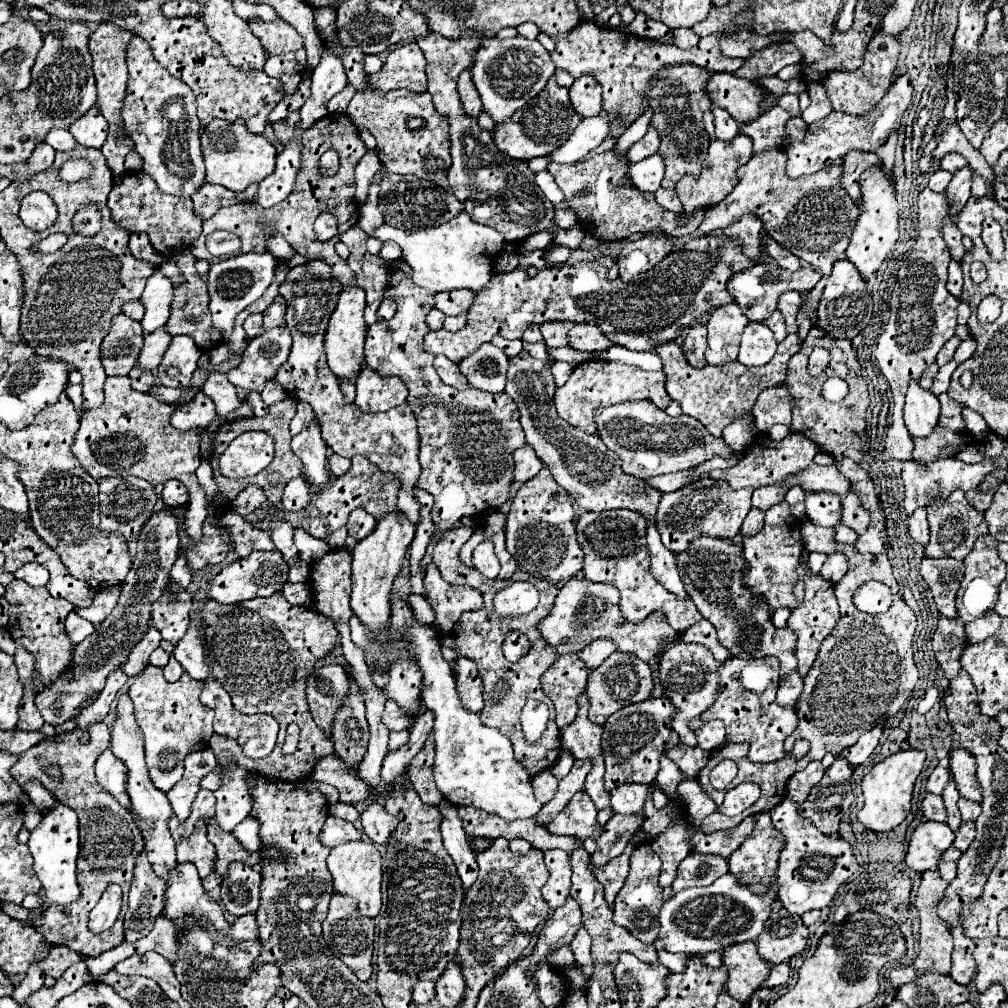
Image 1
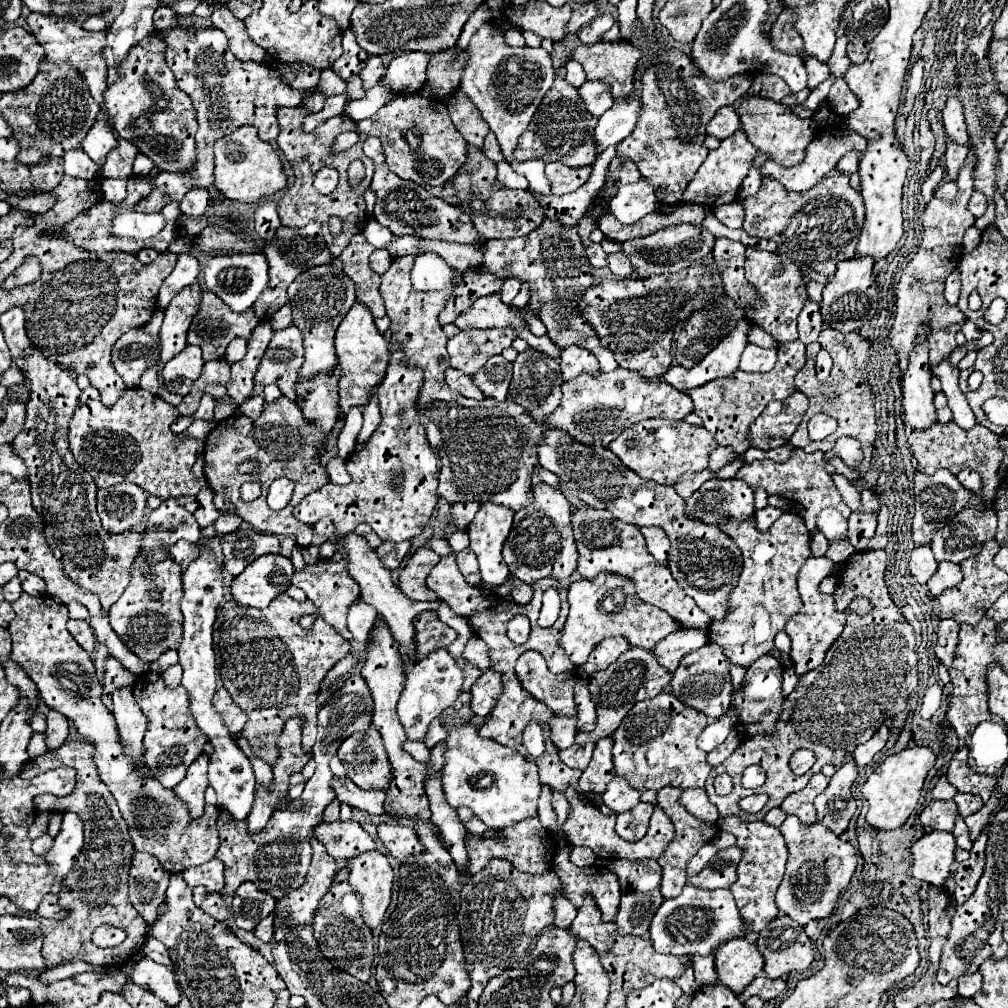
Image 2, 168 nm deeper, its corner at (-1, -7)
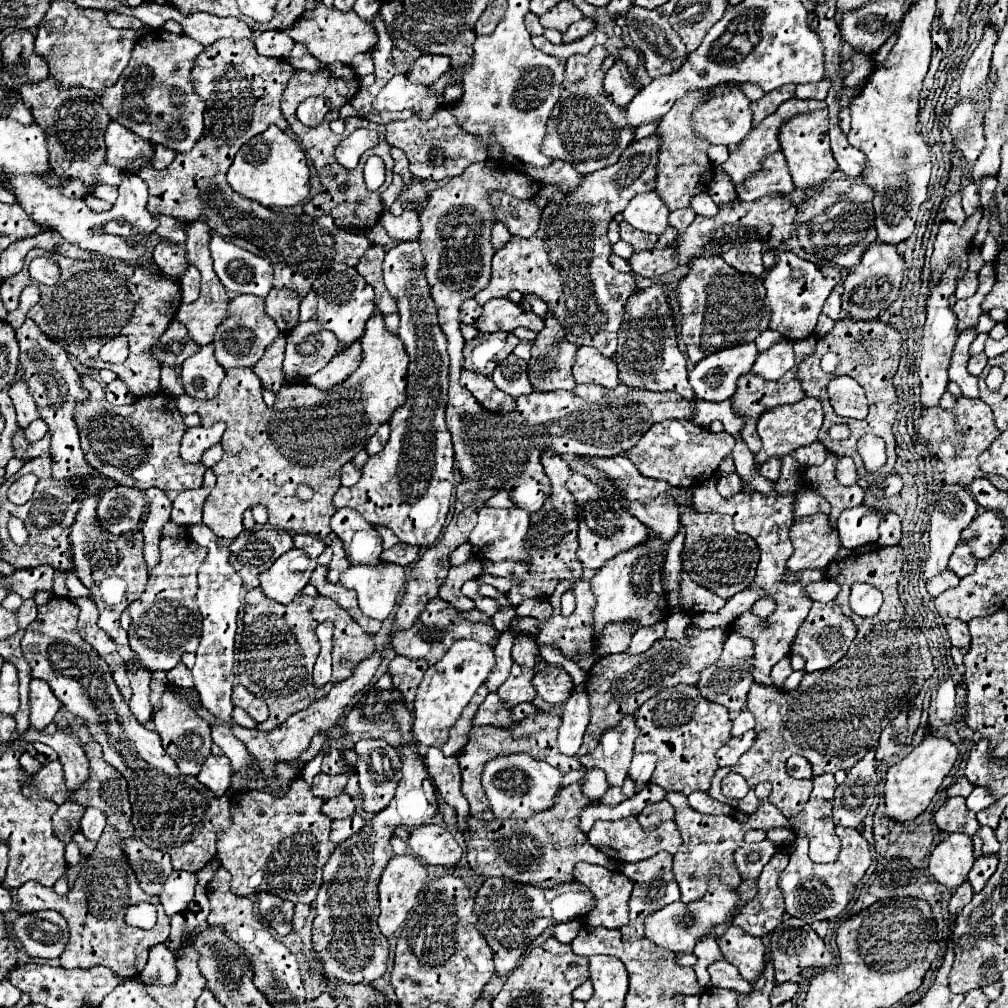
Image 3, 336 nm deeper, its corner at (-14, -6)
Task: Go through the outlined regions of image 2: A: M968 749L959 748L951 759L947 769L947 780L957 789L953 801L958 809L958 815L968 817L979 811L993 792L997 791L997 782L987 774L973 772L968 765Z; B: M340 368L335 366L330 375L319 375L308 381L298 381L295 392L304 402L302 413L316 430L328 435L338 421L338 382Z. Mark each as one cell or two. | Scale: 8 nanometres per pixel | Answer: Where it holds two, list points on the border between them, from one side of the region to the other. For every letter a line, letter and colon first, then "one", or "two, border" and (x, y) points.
A: two, border (958, 792), (976, 794), (984, 803)
B: one

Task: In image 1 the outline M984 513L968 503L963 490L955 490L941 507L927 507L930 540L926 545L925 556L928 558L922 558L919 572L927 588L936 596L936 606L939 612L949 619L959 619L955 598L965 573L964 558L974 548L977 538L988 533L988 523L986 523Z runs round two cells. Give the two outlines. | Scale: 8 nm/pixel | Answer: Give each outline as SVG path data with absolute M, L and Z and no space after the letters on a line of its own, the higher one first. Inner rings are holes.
M955 490L941 507L927 507L930 540L926 545L925 556L934 559L952 557L964 561L974 548L977 538L988 533L984 513L968 503L963 490Z
M952 557L922 558L919 567L927 588L936 596L936 606L941 615L959 619L955 598L965 573L964 562Z

